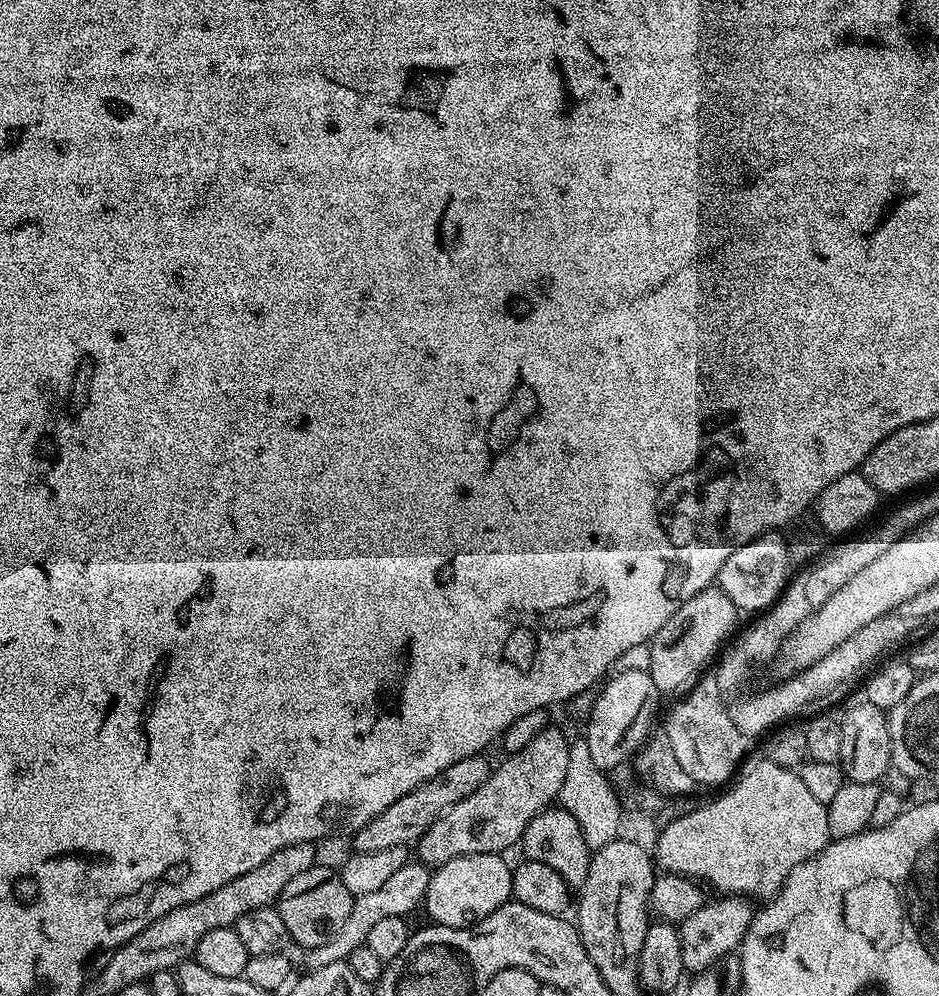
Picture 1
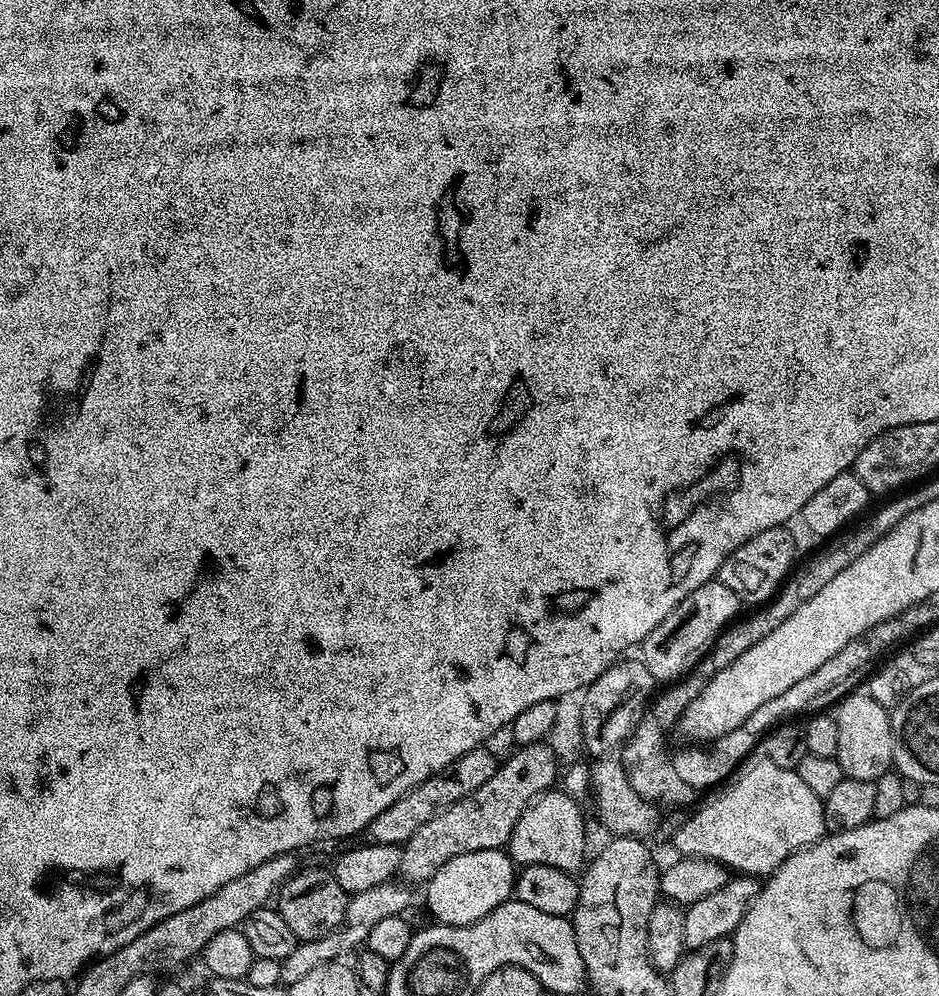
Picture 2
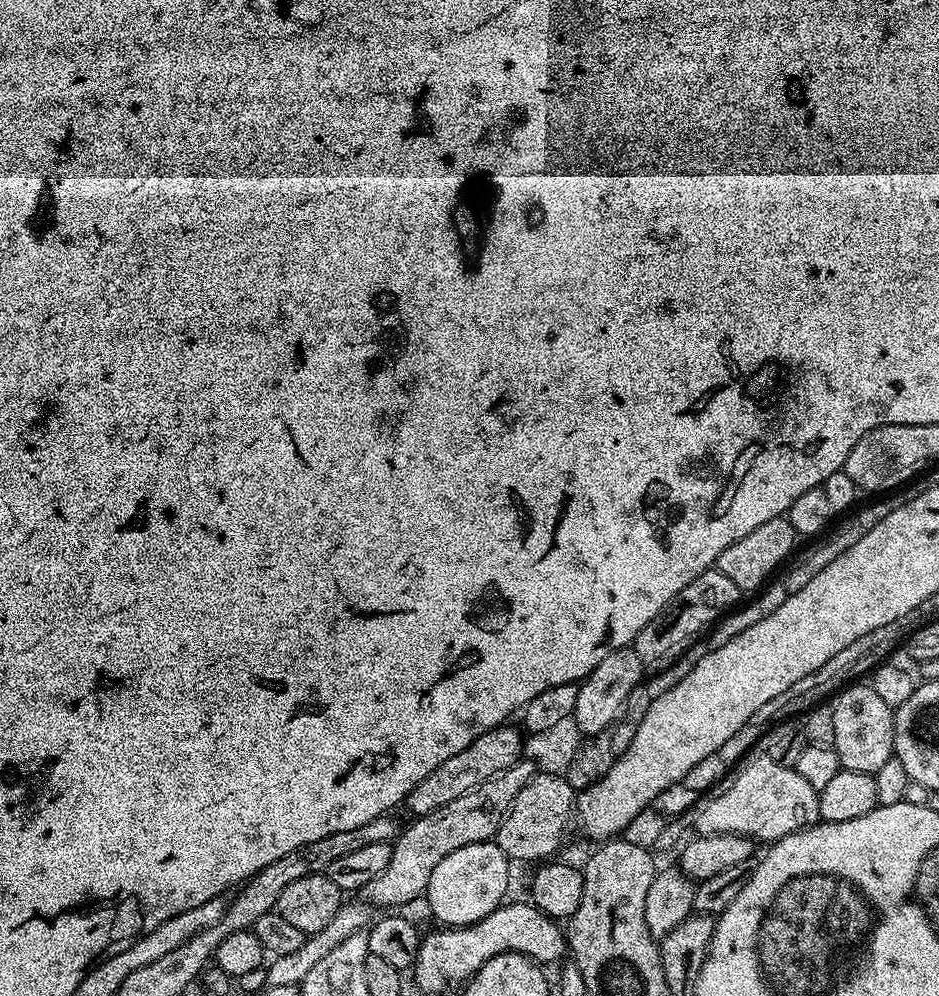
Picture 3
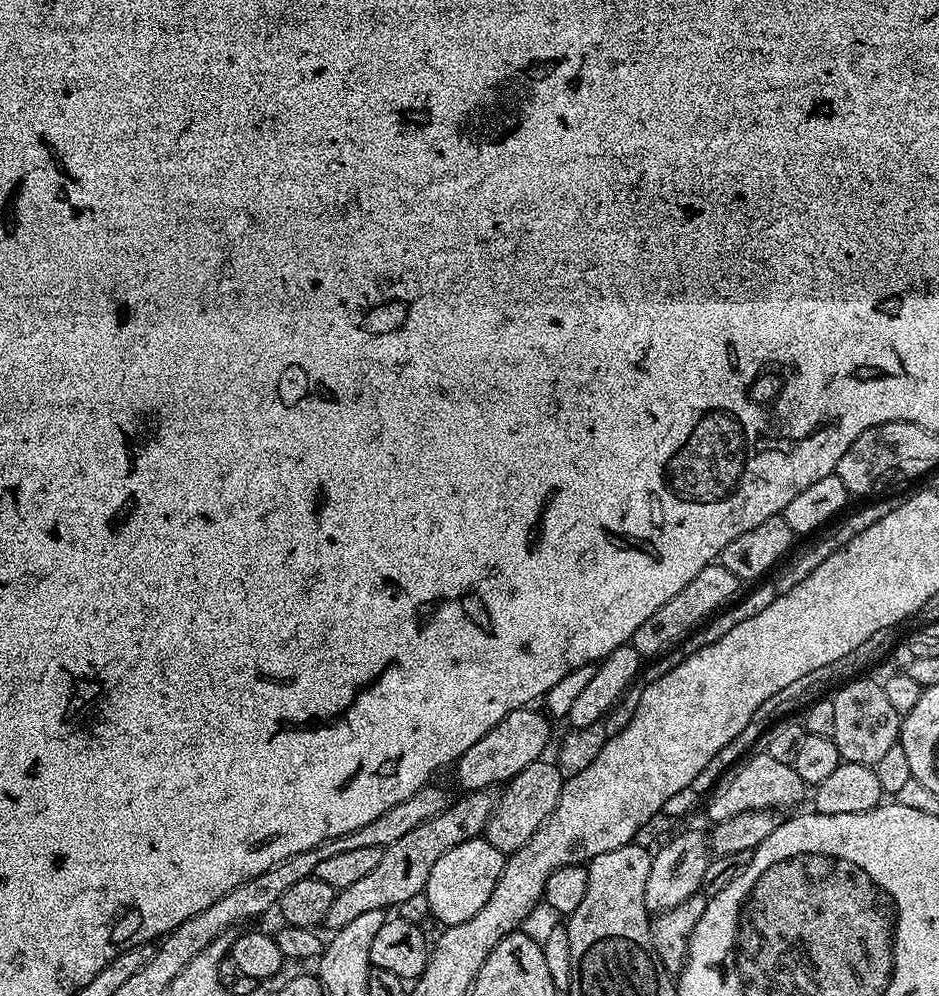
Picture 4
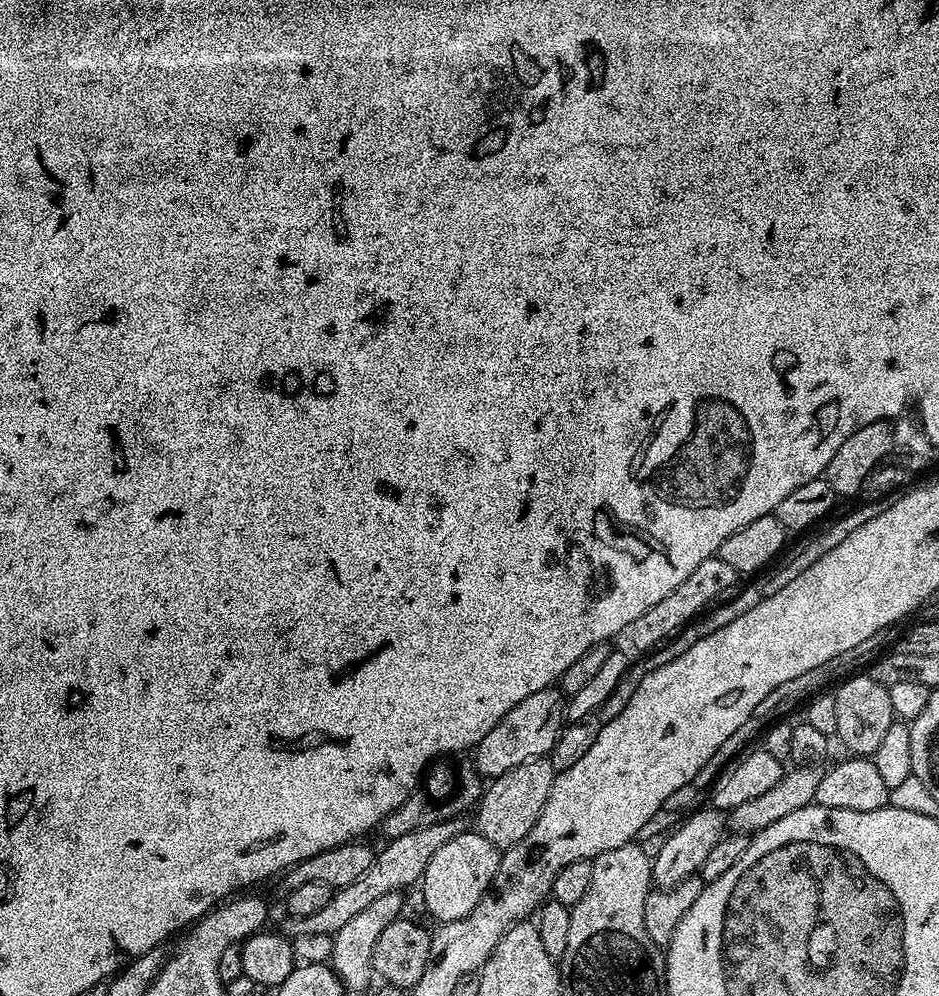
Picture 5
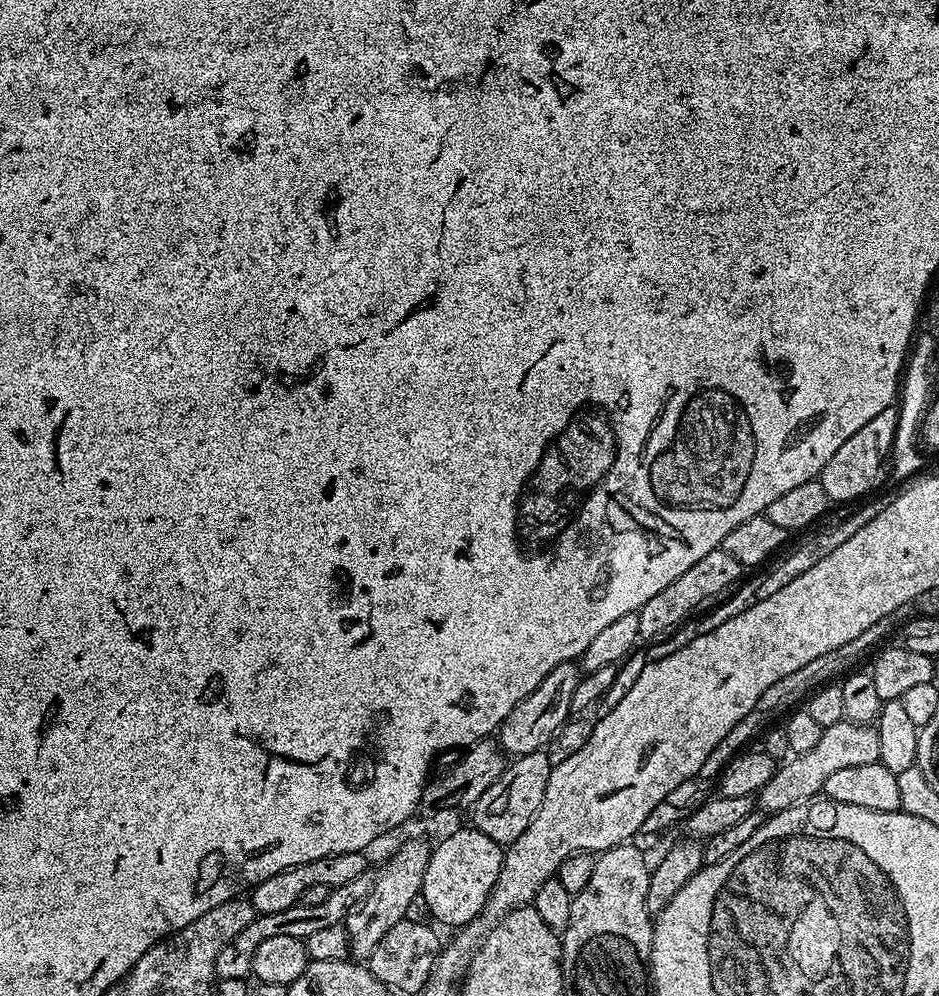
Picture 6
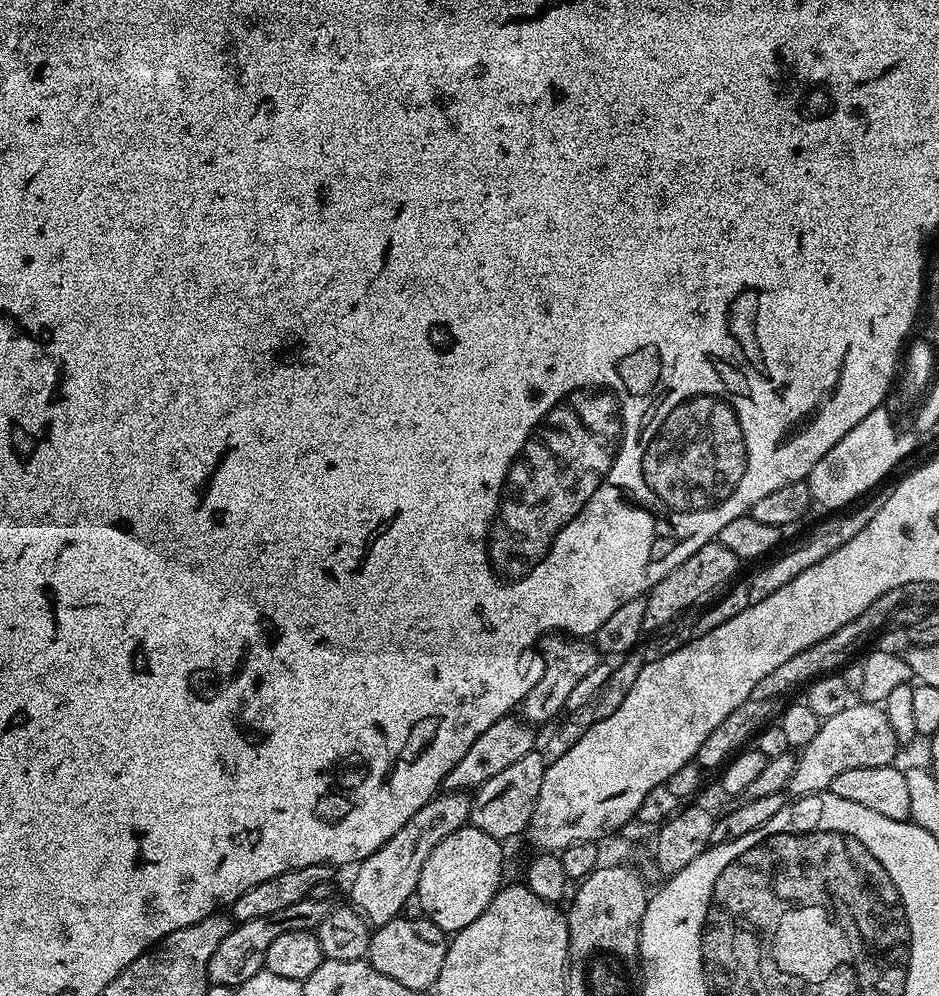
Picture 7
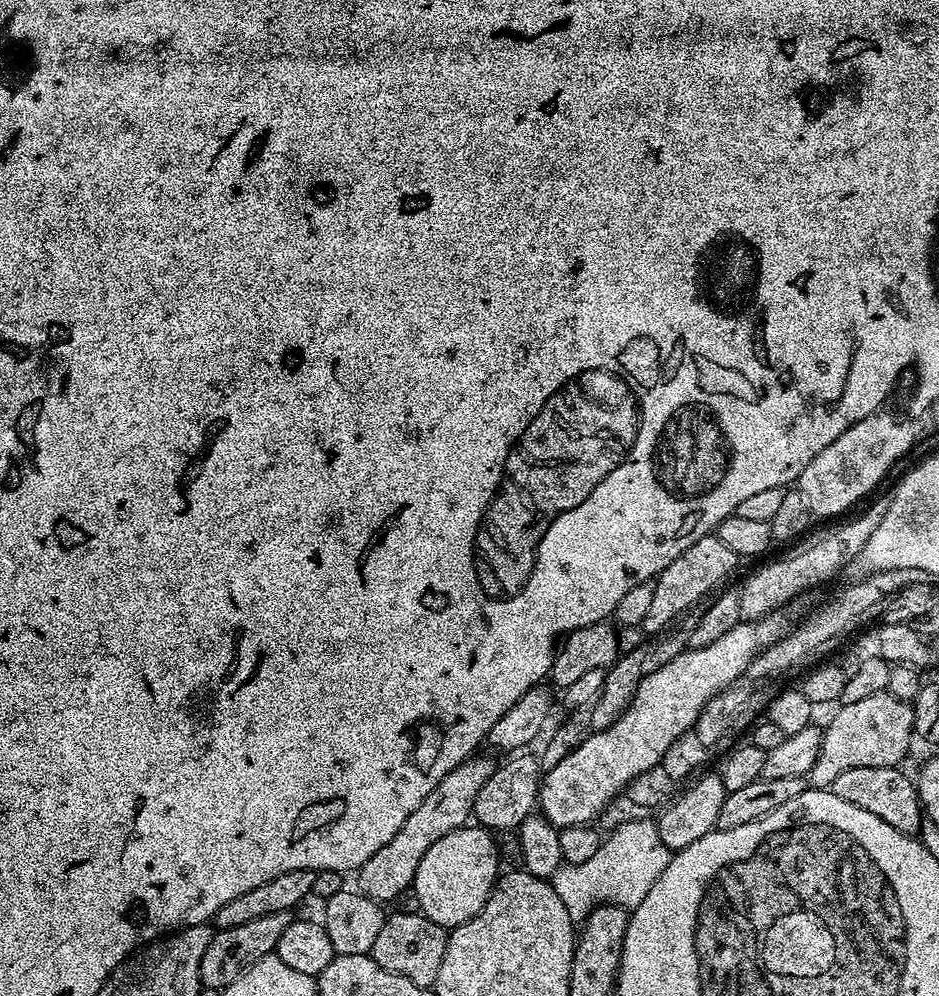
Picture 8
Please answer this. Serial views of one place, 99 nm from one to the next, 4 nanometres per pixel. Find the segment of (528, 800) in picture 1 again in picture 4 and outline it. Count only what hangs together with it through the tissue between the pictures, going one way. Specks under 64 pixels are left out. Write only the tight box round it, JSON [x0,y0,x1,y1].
[323,790,494,930]

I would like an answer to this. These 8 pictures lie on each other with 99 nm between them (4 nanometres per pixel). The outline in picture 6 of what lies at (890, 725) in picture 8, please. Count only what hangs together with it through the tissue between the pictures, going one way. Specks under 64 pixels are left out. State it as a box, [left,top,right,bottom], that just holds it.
[758,719,879,814]

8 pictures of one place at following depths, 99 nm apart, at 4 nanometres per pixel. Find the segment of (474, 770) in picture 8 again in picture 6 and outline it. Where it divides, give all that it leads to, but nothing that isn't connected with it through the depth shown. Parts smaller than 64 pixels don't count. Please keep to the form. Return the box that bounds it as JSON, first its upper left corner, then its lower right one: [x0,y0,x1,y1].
[343,840,433,962]

